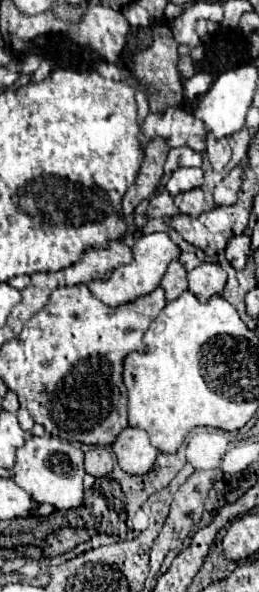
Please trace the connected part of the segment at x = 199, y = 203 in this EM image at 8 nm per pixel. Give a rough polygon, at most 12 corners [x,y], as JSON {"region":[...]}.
{"region":[[201,189],[173,197],[181,213],[199,217],[205,211]]}

